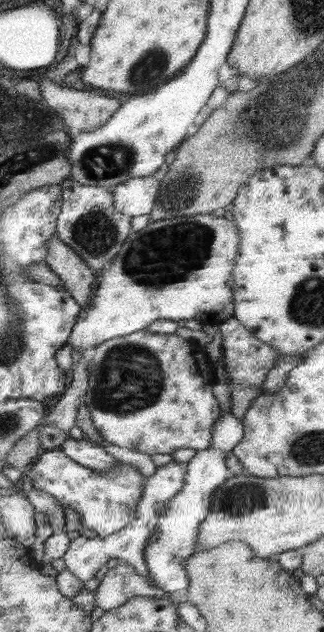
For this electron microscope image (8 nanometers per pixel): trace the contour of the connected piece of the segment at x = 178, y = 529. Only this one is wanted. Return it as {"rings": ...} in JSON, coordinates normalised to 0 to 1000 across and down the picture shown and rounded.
{"rings":[[[716,652],[691,653],[657,679],[654,709],[608,714],[574,733],[577,763],[543,786],[515,793],[503,820],[481,837],[485,848],[448,869],[451,891],[472,924],[512,938],[580,934],[590,927],[580,913],[577,884],[608,873],[608,859],[636,820],[651,813],[657,782],[704,761],[716,744],[701,736],[704,720],[741,706],[759,687],[747,663]]]}

